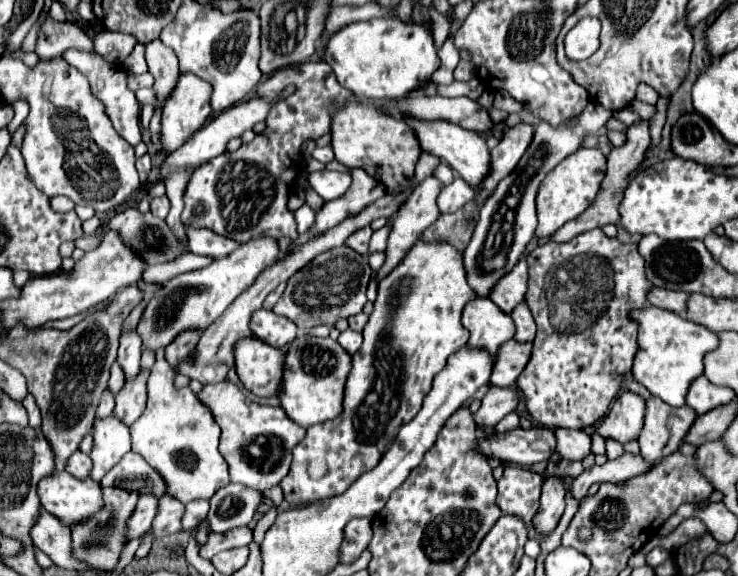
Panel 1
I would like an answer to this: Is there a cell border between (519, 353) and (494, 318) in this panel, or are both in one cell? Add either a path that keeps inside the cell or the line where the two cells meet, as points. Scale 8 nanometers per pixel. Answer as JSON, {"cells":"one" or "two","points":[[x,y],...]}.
{"cells":"two","points":[[494,362],[496,361],[498,350],[502,347],[502,344],[505,344],[508,340],[514,339]]}

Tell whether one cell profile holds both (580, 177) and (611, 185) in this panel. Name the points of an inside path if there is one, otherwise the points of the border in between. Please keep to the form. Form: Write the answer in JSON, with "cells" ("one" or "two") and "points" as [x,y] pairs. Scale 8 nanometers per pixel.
{"cells":"two","points":[[549,238],[566,222],[574,220],[582,212],[585,212],[586,208],[589,208],[590,204],[593,203],[607,170],[607,156]]}

